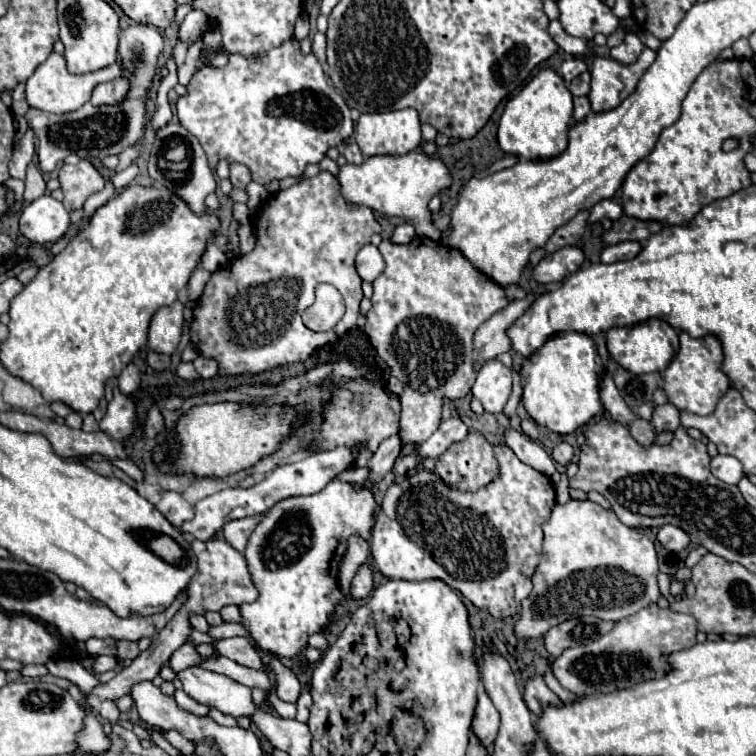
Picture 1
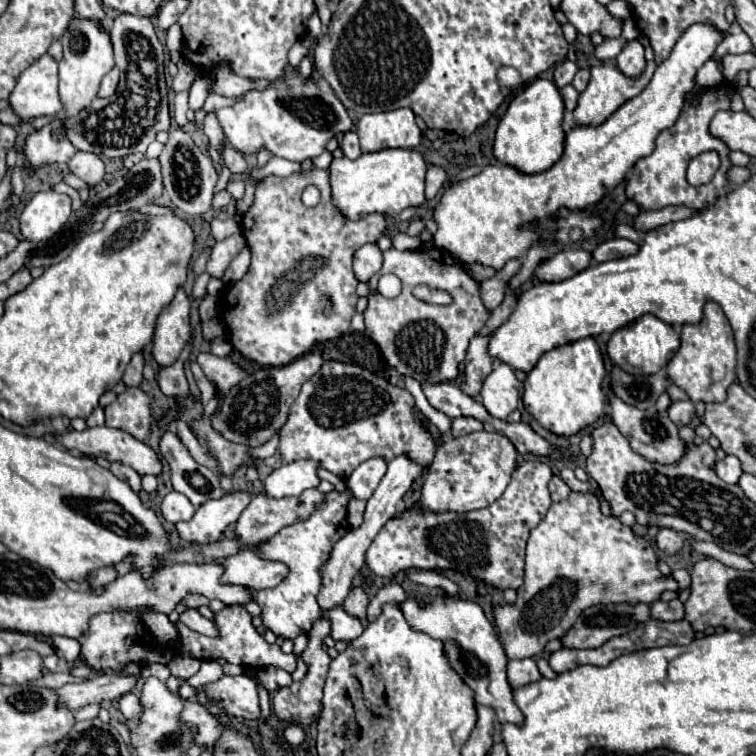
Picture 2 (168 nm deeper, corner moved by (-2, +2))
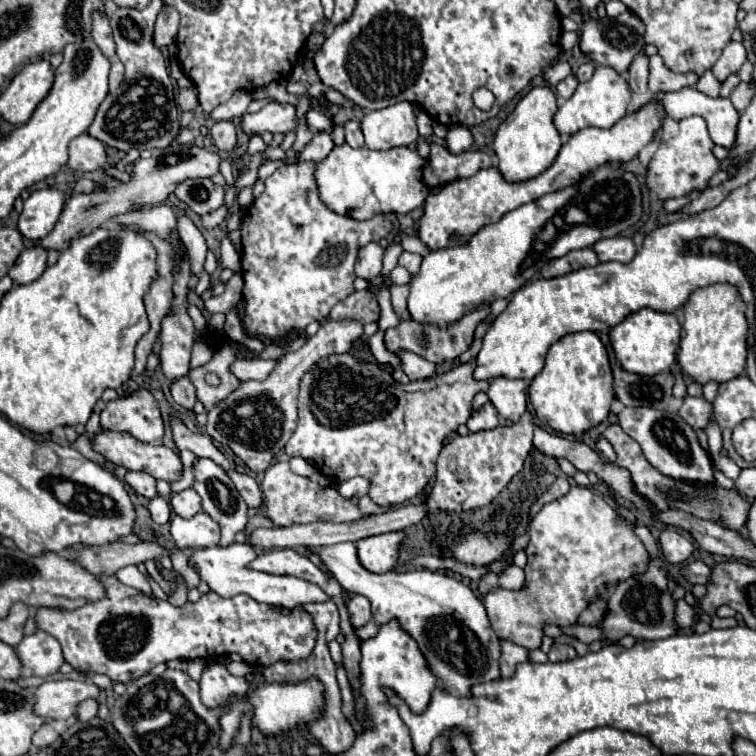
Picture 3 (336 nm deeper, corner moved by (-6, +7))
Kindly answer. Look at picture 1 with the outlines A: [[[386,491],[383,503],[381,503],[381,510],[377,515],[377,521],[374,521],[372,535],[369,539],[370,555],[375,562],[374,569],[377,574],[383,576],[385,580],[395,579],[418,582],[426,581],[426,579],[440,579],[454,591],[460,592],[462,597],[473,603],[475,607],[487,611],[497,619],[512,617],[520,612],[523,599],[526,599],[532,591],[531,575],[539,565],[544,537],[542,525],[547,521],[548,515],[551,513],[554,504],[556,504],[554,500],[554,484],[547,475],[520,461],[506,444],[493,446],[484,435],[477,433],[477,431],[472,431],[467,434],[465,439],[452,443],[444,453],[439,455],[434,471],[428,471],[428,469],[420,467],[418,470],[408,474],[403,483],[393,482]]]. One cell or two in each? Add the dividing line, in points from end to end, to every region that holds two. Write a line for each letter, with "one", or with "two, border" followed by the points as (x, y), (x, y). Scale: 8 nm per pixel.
A: two, border (494, 446), (498, 472), (487, 484), (472, 492), (449, 486), (442, 482), (434, 471)

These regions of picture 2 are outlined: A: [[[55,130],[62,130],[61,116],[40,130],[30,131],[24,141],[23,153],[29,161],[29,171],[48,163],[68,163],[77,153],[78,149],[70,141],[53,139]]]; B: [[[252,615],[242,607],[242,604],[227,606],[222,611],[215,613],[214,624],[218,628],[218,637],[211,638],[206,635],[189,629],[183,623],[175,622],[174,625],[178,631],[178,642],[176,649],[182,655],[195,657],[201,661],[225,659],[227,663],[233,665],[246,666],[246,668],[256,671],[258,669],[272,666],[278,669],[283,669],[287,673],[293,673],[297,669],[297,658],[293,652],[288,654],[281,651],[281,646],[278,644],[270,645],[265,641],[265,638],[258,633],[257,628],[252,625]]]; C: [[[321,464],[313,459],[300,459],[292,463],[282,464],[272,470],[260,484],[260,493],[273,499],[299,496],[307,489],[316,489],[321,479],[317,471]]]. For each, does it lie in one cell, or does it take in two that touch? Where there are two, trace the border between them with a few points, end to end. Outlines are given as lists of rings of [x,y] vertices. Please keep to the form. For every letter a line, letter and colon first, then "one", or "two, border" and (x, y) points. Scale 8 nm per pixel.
A: one
B: one
C: one

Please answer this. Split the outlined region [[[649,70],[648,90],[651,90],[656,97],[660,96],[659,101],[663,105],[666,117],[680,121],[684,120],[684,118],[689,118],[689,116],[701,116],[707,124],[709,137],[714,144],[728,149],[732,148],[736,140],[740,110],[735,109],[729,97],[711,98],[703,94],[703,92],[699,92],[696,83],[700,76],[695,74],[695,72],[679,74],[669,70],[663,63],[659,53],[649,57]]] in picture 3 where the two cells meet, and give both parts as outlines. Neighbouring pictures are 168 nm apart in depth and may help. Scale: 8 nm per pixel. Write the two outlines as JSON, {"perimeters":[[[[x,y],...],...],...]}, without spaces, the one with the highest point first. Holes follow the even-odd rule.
{"perimeters":[[[[659,53],[649,57],[649,70],[648,90],[651,90],[656,97],[665,92],[679,90],[684,86],[696,87],[696,83],[700,78],[695,72],[679,74],[669,70],[663,63]]],[[[684,86],[679,90],[661,94],[659,101],[663,105],[666,117],[668,116],[673,120],[680,121],[689,118],[689,116],[701,116],[707,124],[709,137],[715,145],[730,149],[735,144],[740,110],[735,109],[729,97],[711,98],[703,92],[699,92],[697,87]]]]}

